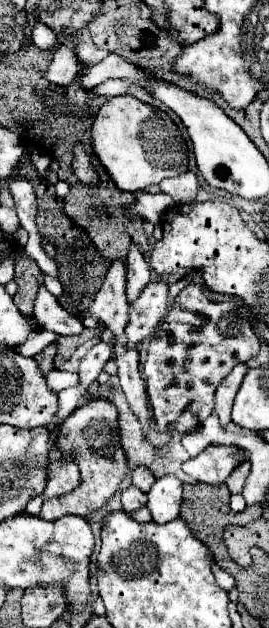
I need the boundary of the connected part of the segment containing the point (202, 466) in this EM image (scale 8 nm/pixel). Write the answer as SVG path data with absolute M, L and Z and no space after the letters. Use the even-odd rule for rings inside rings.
M210 444L198 456L184 462L184 472L198 482L224 484L226 478L244 462L244 450L240 446L214 446Z

